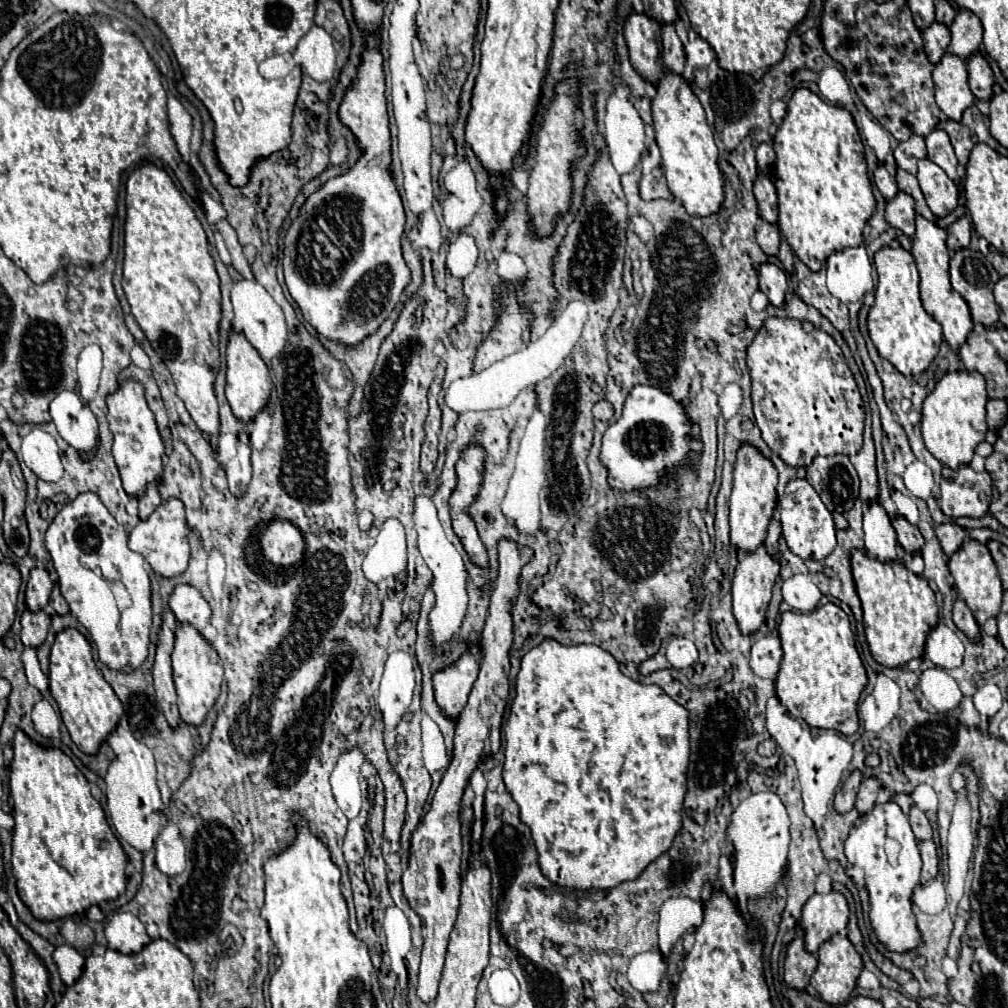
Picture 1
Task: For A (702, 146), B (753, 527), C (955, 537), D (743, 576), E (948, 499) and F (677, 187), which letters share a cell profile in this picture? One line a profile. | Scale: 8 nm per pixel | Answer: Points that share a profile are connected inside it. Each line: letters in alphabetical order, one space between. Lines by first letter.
A F
B
C
D
E

